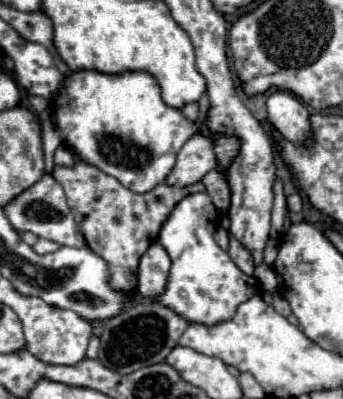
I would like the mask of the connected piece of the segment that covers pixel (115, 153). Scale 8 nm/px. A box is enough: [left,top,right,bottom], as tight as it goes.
[55,71,197,193]

